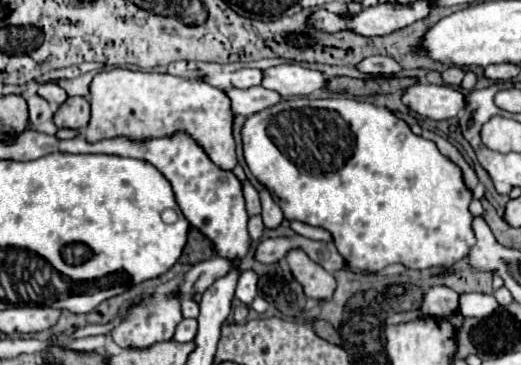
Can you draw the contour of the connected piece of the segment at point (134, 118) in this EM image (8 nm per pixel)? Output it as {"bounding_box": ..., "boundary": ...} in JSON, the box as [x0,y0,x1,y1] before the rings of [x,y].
{"bounding_box":[84,68,236,170],"boundary":[[[114,68],[98,72],[90,82],[92,118],[84,130],[88,142],[124,136],[128,140],[166,138],[176,132],[188,134],[220,170],[234,170],[236,152],[232,138],[232,110],[228,96],[208,82],[168,74],[134,72]]]}

